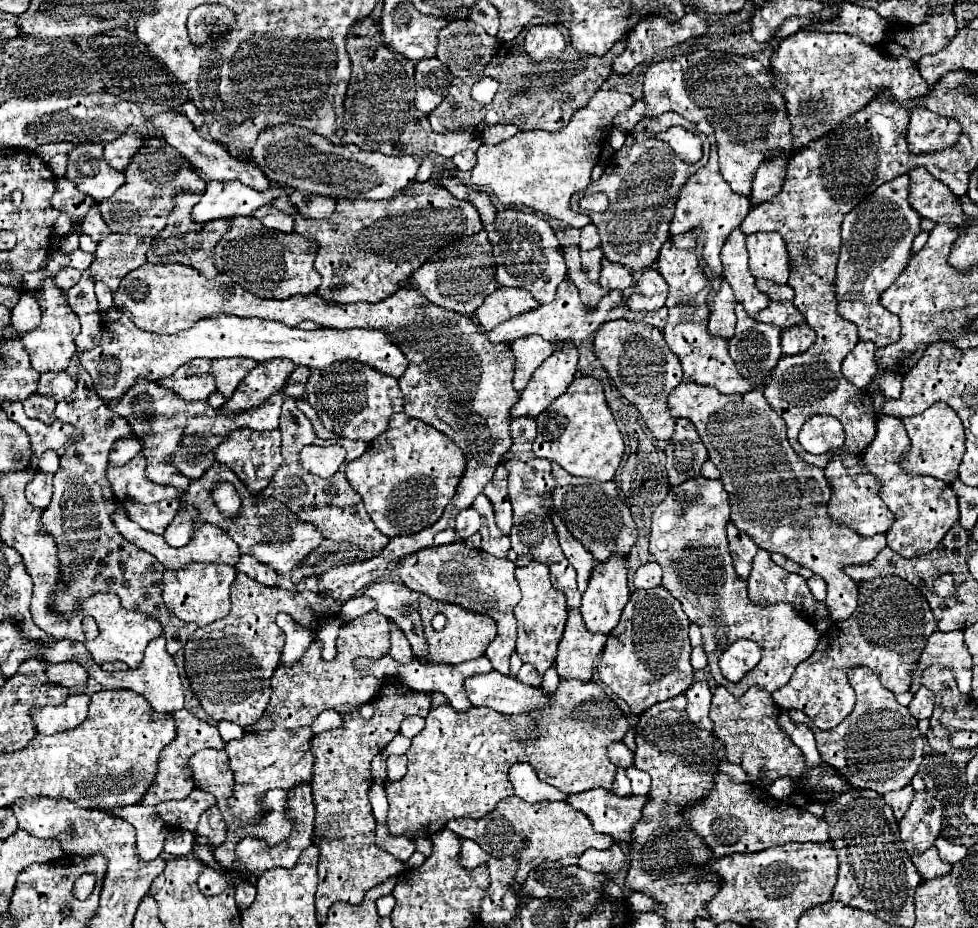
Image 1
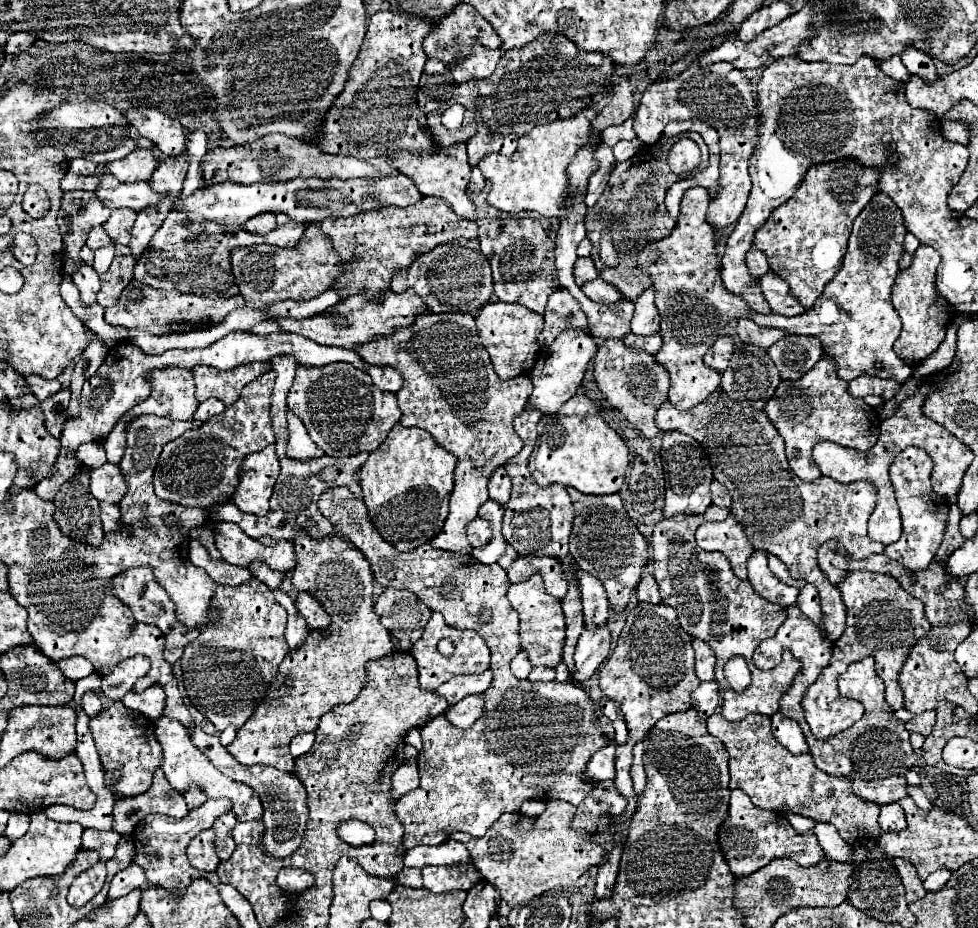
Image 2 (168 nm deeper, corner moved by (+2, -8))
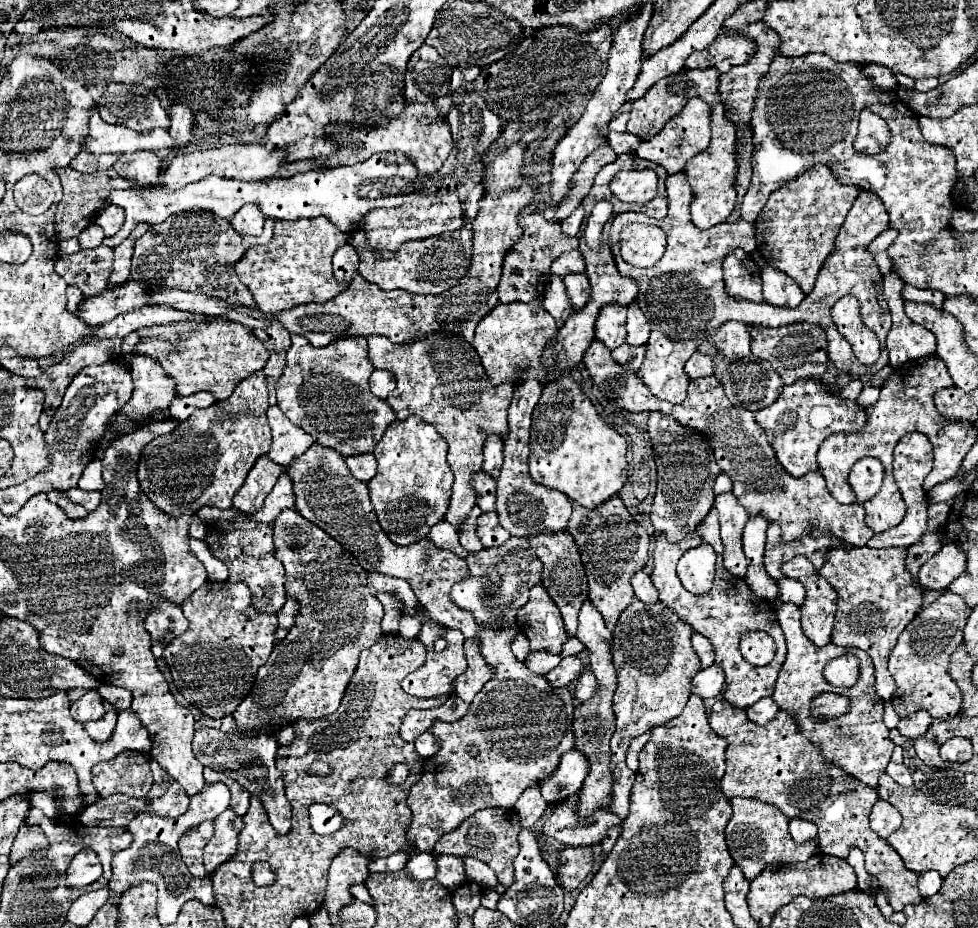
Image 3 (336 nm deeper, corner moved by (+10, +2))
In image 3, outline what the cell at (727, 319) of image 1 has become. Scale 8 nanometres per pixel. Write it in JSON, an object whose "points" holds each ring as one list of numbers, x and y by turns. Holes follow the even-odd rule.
{"points":[[694,352,692,358,686,362,684,370,686,370,686,376,692,380,700,376,710,376,714,374,714,360,702,352]]}

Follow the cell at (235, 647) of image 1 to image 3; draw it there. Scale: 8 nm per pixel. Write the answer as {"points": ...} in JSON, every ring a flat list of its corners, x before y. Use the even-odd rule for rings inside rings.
{"points":[[230,582,202,584,202,588,198,588,182,604,182,610,190,622,190,628,166,648,162,658,170,668,176,688,188,700,188,704,198,706,210,718,224,718,232,714,240,706,240,702,248,696,258,668,266,664,274,648,274,632,278,618,276,614,254,612,254,608,250,608,250,590,244,584,230,584]]}

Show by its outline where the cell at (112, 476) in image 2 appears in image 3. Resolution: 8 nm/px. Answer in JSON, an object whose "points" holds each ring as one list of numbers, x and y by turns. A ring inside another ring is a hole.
{"points":[[98,460,88,464,86,472,82,474,82,480,78,482,78,488,82,488,82,490,102,490,102,470,100,470]]}

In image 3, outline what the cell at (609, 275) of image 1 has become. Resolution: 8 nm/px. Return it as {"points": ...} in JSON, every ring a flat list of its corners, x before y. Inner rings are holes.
{"points":[[570,274,564,278,566,284,566,292,570,296,570,302,574,306,574,310,580,310,586,300,590,298,590,282,584,274]]}

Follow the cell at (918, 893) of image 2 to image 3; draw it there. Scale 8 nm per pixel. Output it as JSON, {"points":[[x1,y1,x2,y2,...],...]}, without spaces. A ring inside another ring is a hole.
{"points":[[718,700,712,706,710,726,712,726,712,730,718,736,722,736,728,742,726,774,724,774,724,778,720,782,722,784,722,794,728,800,732,800,732,798,760,800,760,802,776,806,790,820,792,818,802,818,802,820,814,822,818,826,820,850,824,854,838,856,838,858,848,858,848,852,850,852,852,846,860,848,864,852,864,856,866,856,866,870,876,878,878,886,886,892,888,904,896,912,902,912,906,904,922,902,922,896,918,892,918,874,908,870,904,866,902,858,898,856,898,852,886,840,882,840,876,832,872,832,870,826,868,826,868,816,872,812,872,806,878,800,878,792,874,788,866,788,866,784,862,784,860,780,852,778,842,768,826,762,822,752,818,750,818,746,814,746,814,742,806,740,806,736,802,734,794,714,790,714,786,710,780,710,768,724,758,726,758,724,754,724,754,722,750,722,746,718,746,710,736,708,734,704,728,704,726,700]]}

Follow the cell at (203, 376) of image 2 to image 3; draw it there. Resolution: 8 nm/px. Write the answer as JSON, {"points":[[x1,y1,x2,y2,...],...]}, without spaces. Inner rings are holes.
{"points":[[224,316,140,328,138,336,140,342,134,346,132,354,150,356,162,364,166,376,176,382,176,396,190,396,198,390,206,390,214,394,216,400,226,400,246,376,266,366,270,354,250,328,226,320]]}

